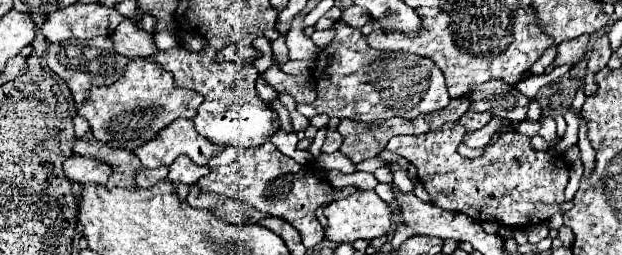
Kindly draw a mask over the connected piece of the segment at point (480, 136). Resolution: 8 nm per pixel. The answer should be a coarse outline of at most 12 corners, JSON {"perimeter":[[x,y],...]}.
{"perimeter":[[493,118],[489,126],[467,132],[463,144],[471,148],[485,146],[503,120]]}

